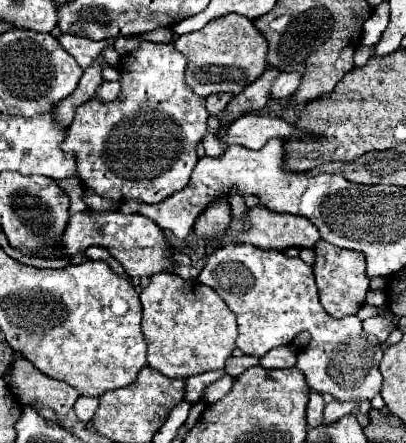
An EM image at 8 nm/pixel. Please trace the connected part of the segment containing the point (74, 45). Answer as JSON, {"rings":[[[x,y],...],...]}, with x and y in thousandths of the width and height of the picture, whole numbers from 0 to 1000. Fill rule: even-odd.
{"rings":[[[150,79],[145,97],[160,106],[165,120],[180,124],[180,133],[195,142],[200,156],[214,156],[259,106],[278,102],[278,88],[254,88],[254,93],[219,93],[214,84],[185,84],[185,79]]]}

